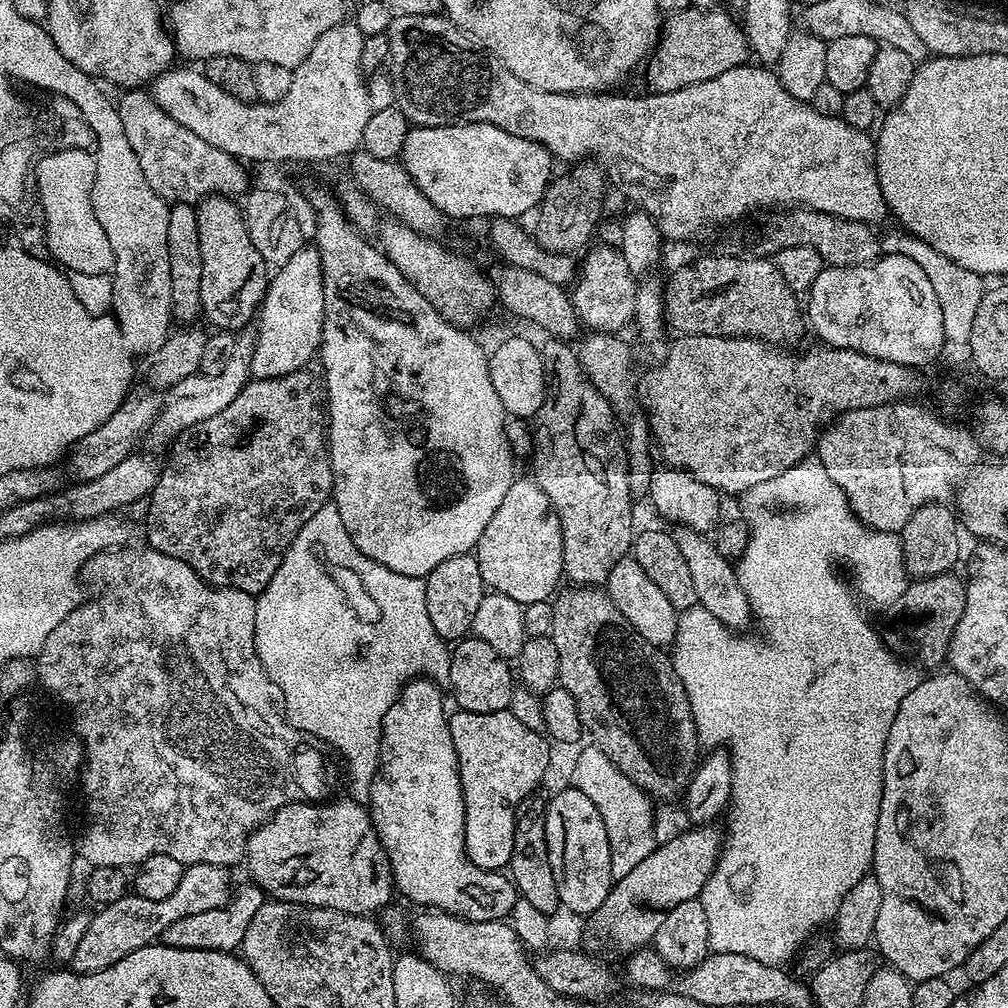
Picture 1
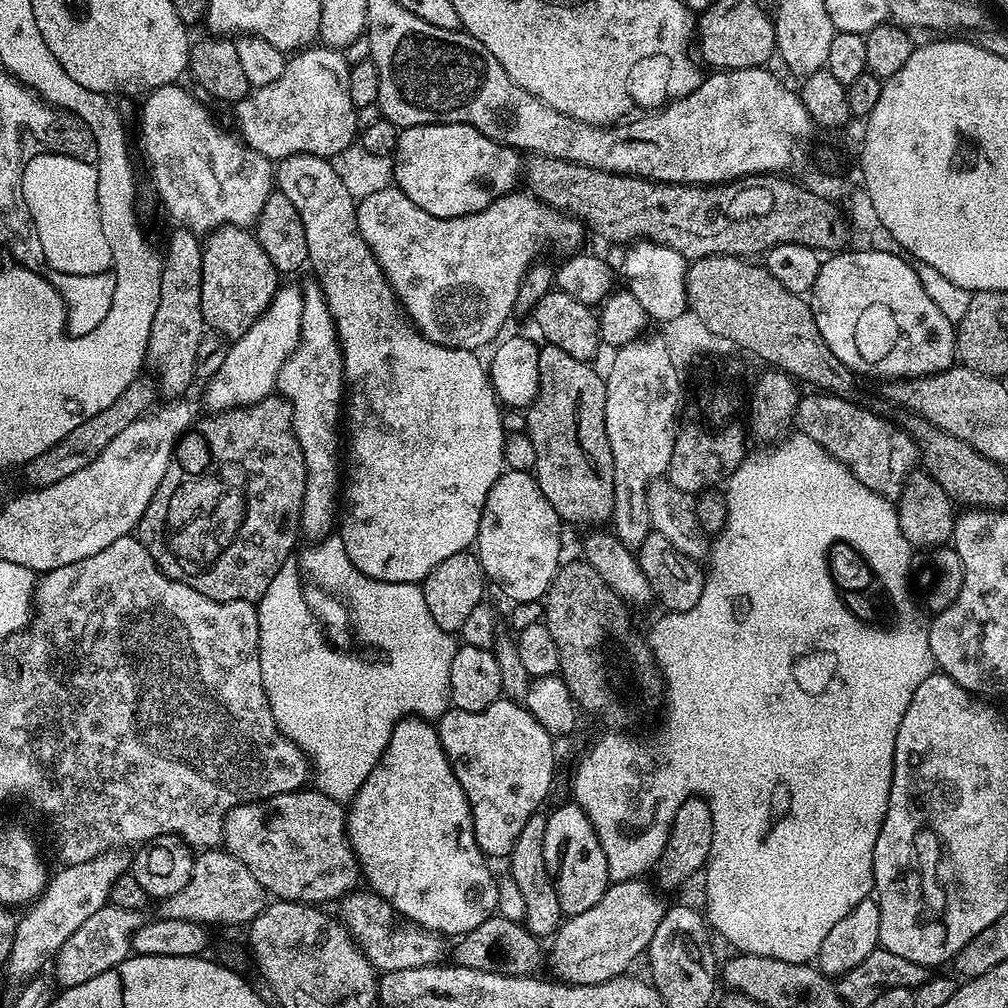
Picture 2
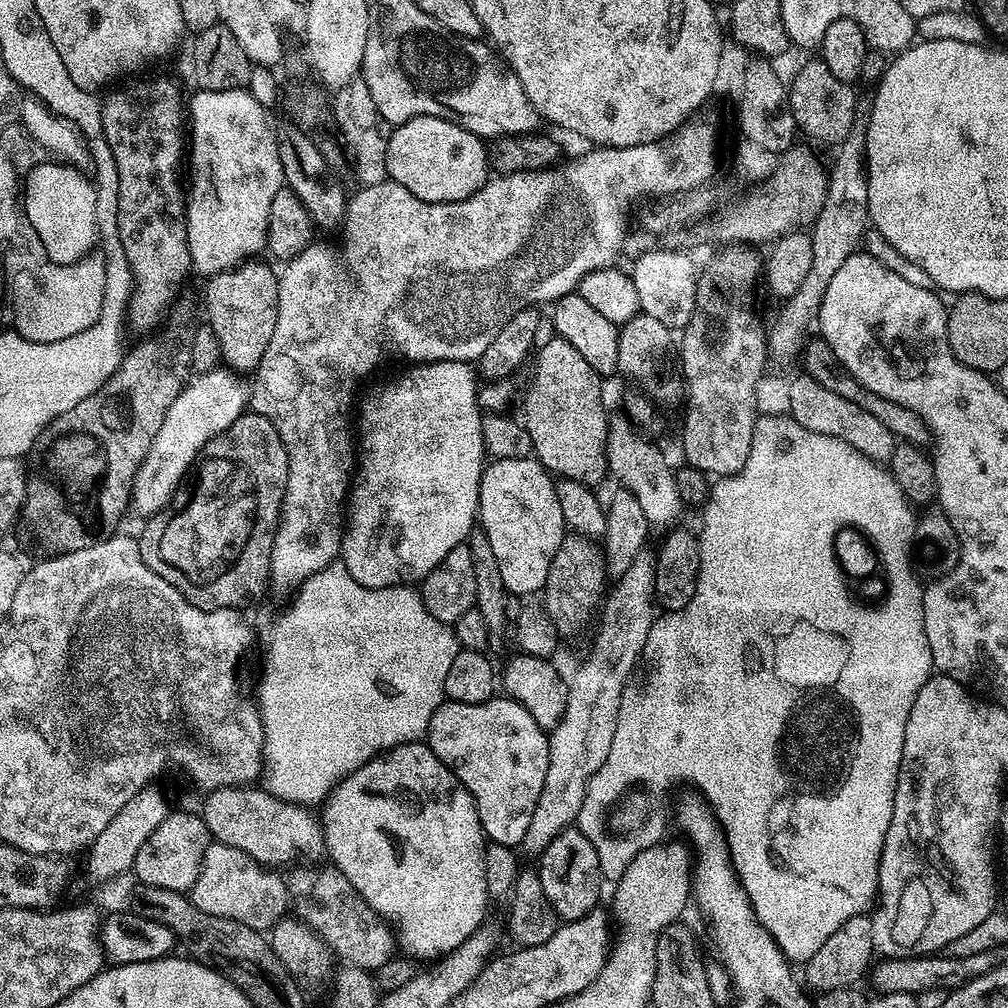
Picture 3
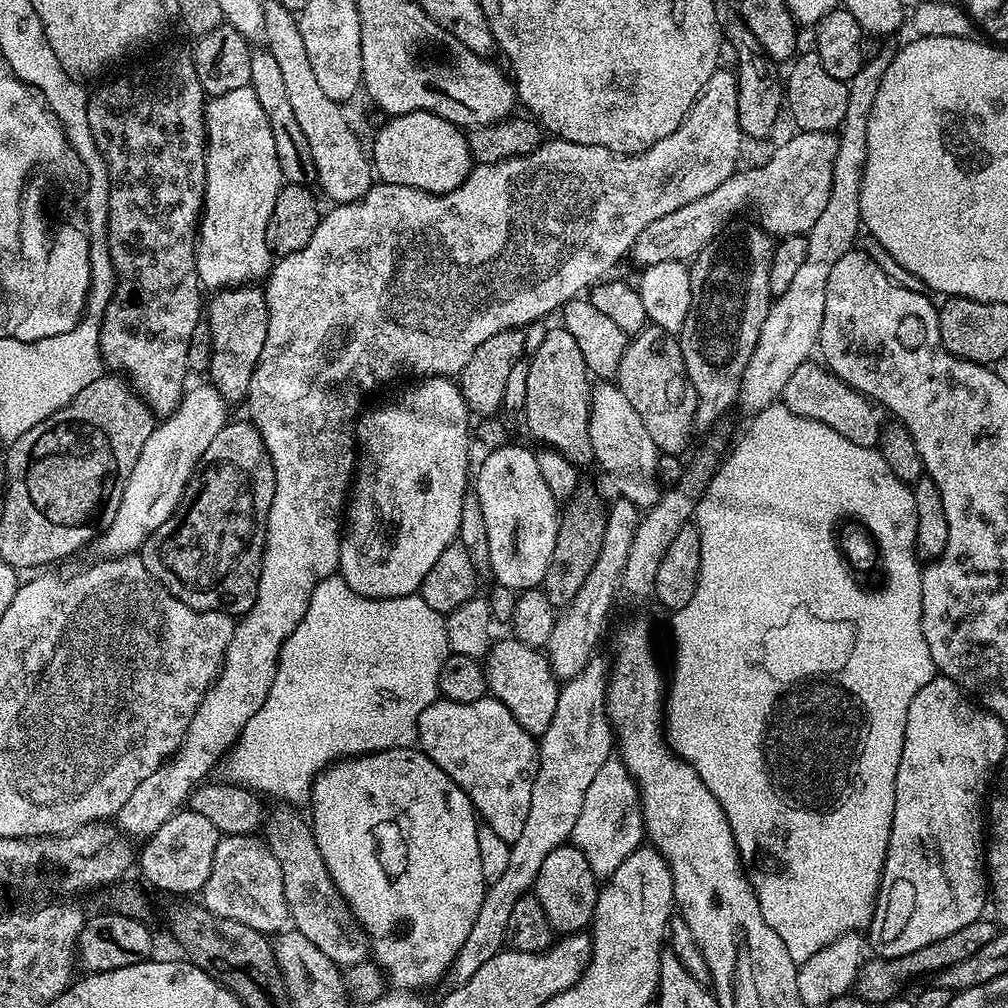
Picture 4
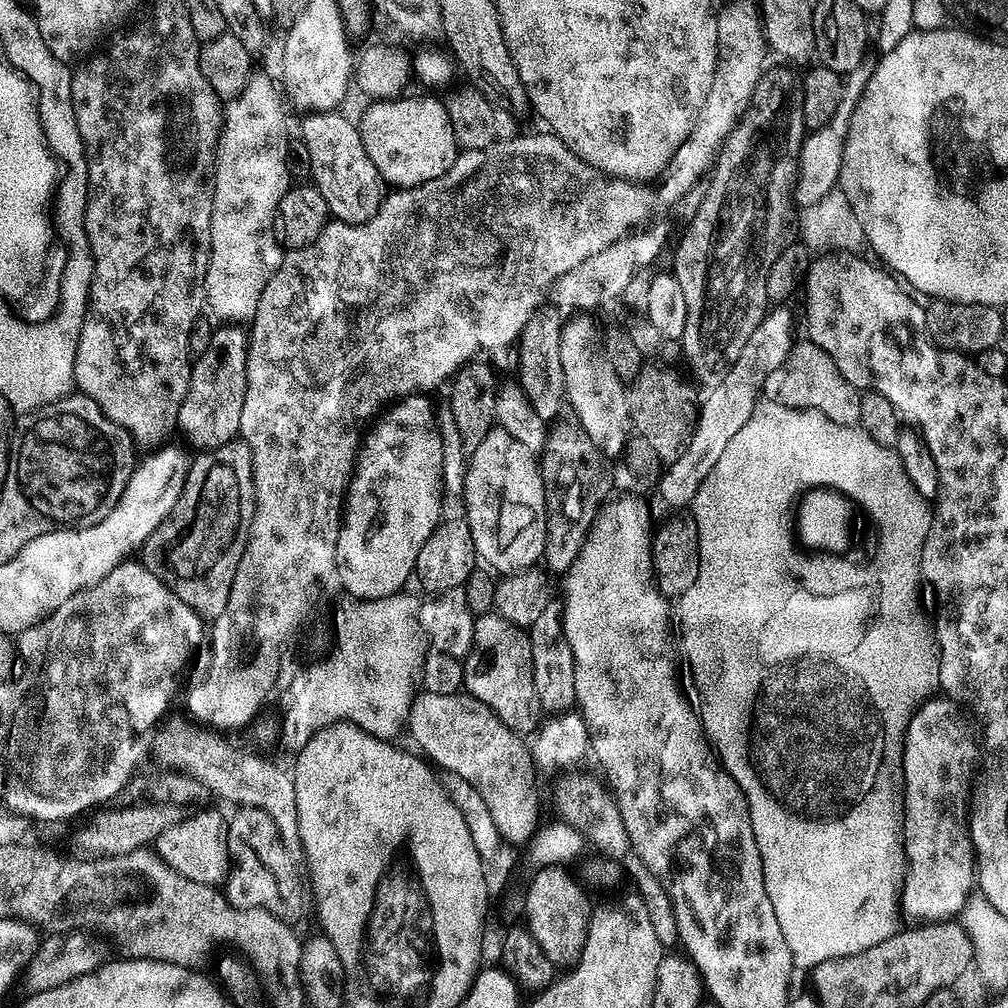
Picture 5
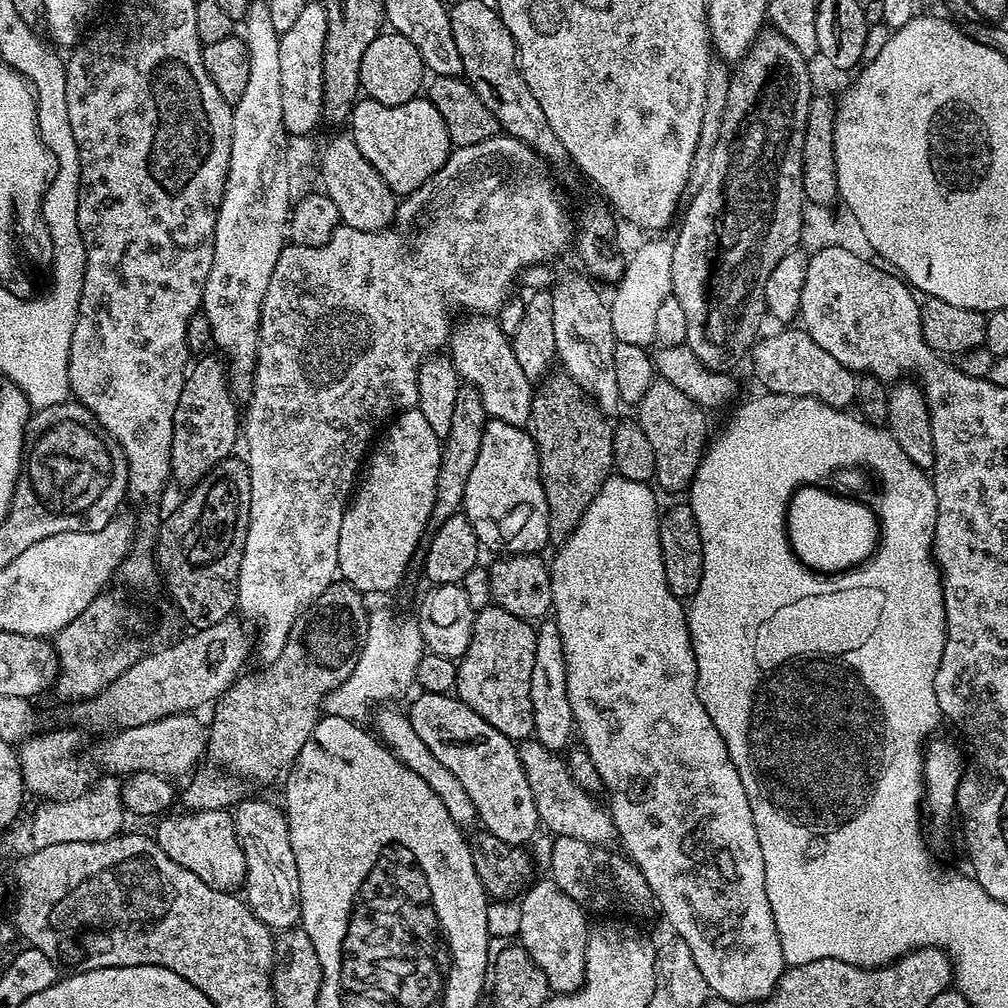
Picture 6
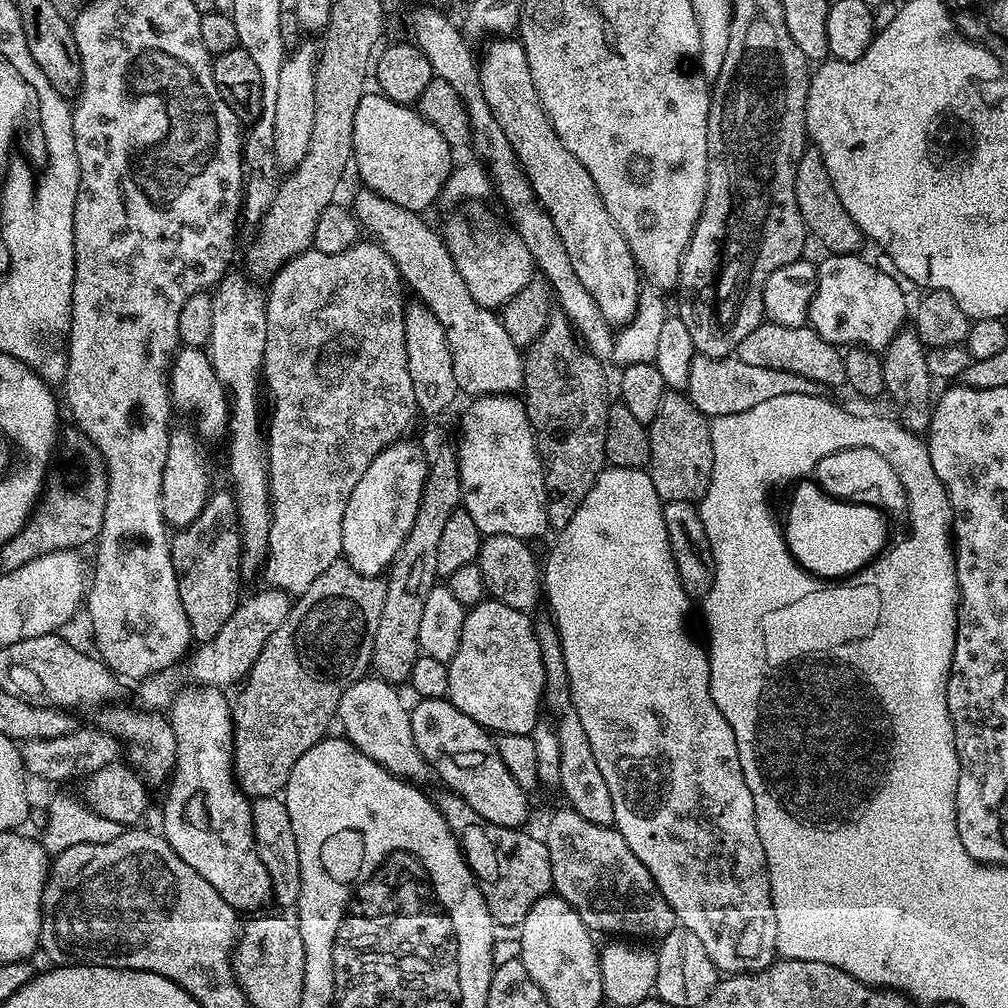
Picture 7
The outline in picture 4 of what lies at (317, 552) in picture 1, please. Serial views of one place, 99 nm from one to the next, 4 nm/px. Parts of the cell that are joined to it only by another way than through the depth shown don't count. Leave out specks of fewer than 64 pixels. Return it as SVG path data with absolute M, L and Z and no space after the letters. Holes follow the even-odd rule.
M337 574L328 576L314 590L310 598L310 606L298 622L298 626L286 638L286 642L280 651L280 661L274 674L274 686L270 686L270 694L266 702L246 722L246 726L240 732L240 738L234 745L236 757L232 760L232 772L241 785L255 790L257 793L270 796L277 796L277 801L288 806L307 805L312 799L312 781L324 771L330 764L335 764L341 758L355 758L357 756L367 756L370 752L381 752L391 748L410 748L417 743L418 718L426 706L433 704L437 698L440 687L438 686L438 674L442 670L442 662L450 654L446 630L444 629L445 617L439 612L430 610L426 602L418 594L410 596L399 596L398 598L386 598L385 600L375 600L359 596L344 580L344 577Z

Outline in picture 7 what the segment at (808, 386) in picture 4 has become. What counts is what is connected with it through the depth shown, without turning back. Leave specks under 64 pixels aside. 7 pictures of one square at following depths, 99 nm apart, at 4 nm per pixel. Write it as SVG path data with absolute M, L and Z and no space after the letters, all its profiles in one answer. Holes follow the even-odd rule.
M762 322L736 347L736 359L749 366L766 366L770 370L786 370L790 374L802 374L802 378L813 380L818 386L824 384L844 384L846 366L841 349L826 342L811 326L795 328Z

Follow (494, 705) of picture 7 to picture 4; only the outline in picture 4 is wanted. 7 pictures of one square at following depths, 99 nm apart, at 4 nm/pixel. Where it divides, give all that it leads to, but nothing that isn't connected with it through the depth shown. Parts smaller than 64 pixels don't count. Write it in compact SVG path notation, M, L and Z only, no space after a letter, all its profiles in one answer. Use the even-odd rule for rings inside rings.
M515 638L497 639L489 648L484 664L484 673L488 679L488 690L491 699L502 702L514 714L518 726L531 736L541 737L554 718L554 706L558 706L560 684L552 673L547 655L539 648L531 648Z

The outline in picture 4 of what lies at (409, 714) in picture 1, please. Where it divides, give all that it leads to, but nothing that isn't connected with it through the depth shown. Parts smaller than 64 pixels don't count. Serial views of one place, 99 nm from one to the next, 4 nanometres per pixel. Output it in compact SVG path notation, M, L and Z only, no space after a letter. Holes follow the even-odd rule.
M413 746L370 752L367 756L341 758L335 764L328 765L312 781L311 808L312 837L322 854L322 862L326 862L326 870L330 870L334 886L351 908L356 923L370 937L371 959L391 983L392 980L396 983L393 985L397 989L420 990L416 988L428 988L431 984L438 983L451 969L458 950L462 950L462 942L466 942L466 934L470 934L470 926L474 926L474 918L478 918L478 909L482 906L486 887L482 878L482 861L478 859L478 817L468 795L426 753Z

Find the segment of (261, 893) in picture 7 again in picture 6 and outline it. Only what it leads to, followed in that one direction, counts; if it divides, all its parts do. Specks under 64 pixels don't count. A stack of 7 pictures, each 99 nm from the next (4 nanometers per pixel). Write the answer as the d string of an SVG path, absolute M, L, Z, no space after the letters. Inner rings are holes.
M219 808L205 812L184 812L179 814L180 816L172 815L165 815L157 823L161 823L157 826L156 832L154 831L154 839L158 847L170 858L174 858L174 862L178 862L178 866L190 870L190 874L198 874L198 878L202 878L202 882L206 882L206 886L210 886L219 892L235 893L243 885L248 867L246 866L246 858L242 854L242 846L236 837L232 812Z

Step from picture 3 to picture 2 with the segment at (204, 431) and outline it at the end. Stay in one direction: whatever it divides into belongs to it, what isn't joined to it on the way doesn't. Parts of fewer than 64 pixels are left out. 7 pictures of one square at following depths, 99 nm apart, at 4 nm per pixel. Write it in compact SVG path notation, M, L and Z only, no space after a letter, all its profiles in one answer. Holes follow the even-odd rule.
M288 284L277 287L270 306L256 320L246 334L235 337L229 343L226 362L207 381L208 404L213 413L226 412L229 408L244 408L254 402L262 402L273 395L276 379L287 362L288 356L300 341L302 326L302 302L304 293L299 287Z

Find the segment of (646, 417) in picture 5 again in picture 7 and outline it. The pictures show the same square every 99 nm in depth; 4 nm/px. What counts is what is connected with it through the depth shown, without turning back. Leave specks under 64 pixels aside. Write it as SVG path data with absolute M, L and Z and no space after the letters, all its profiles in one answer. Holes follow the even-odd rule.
M680 390L665 391L662 406L647 425L649 460L646 471L665 502L699 502L708 492L712 477L712 429L709 417L703 416Z

